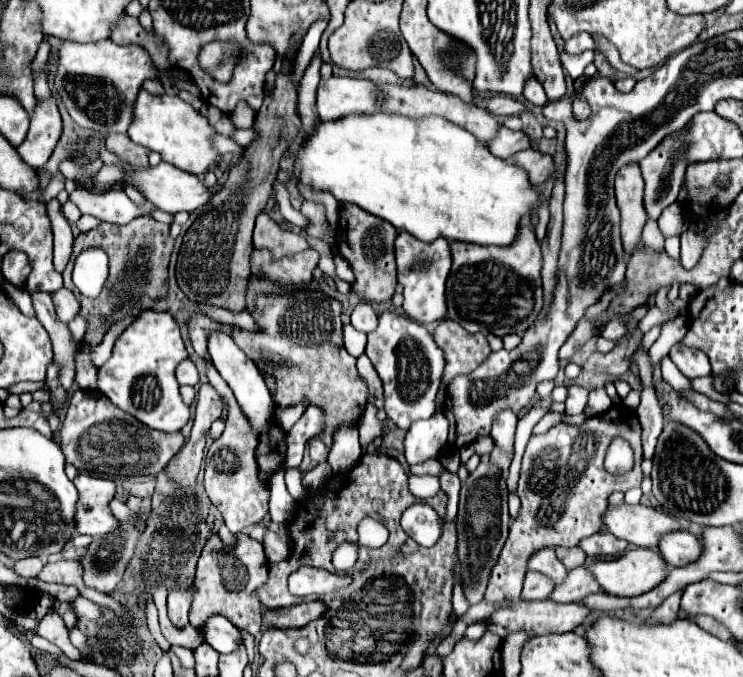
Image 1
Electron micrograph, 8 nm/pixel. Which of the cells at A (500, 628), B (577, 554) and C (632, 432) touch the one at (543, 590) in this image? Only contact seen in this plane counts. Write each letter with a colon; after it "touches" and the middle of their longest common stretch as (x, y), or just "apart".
A: touches (534, 600)
B: apart
C: touches (522, 584)

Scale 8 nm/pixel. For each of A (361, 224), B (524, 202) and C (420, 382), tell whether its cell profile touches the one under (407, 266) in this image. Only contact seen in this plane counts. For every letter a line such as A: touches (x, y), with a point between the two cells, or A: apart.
A: touches (395, 257)
B: touches (424, 242)
C: touches (412, 319)

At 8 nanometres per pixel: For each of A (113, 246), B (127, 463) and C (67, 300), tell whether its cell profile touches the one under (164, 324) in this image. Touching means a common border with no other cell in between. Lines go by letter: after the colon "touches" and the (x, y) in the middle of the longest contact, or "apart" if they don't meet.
A: touches (97, 378)
B: touches (133, 415)
C: apart

